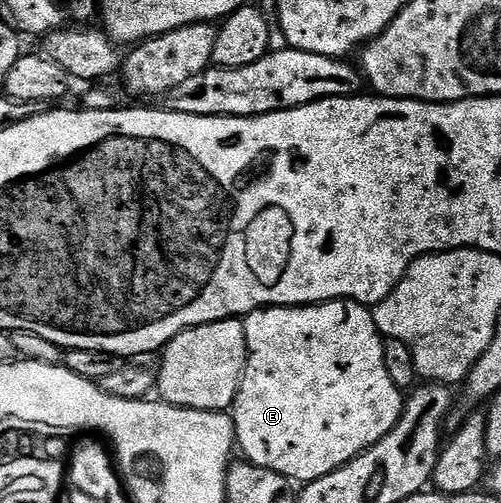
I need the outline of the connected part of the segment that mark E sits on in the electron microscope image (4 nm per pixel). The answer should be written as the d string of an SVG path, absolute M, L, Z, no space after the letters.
M331 299L329 303L316 303L305 307L263 307L245 316L246 325L246 368L242 370L242 385L238 396L234 399L232 418L237 446L243 451L249 462L255 463L269 471L275 471L288 481L294 479L298 485L305 485L340 469L348 461L376 445L398 423L404 406L403 392L388 377L388 369L384 365L384 337L378 332L369 306L355 303L353 299Z

